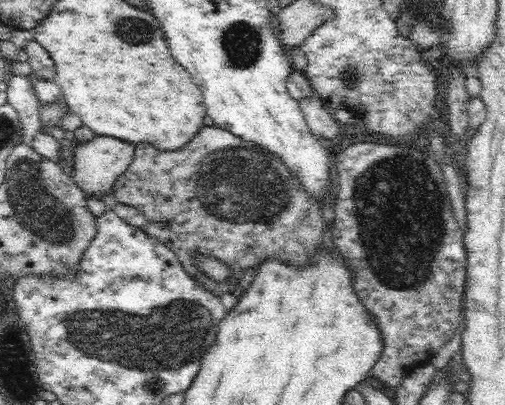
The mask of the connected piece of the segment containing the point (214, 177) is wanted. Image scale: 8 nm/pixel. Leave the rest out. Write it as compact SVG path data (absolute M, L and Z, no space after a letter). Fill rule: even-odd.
M200 126L198 133L192 137L192 139L176 151L160 151L154 144L139 143L134 147L134 160L130 163L129 169L122 175L118 176L113 185L113 195L115 199L124 205L131 205L141 211L146 218L143 230L150 236L158 238L166 247L170 248L182 262L184 270L188 272L188 275L193 276L196 281L200 282L202 286L208 288L210 292L216 294L218 297L227 291L232 292L236 283L242 279L244 272L248 267L253 267L255 271L268 259L276 258L280 262L288 262L296 268L303 268L308 264L311 264L315 260L316 252L322 248L322 233L326 226L326 222L322 218L322 204L312 198L300 184L300 180L296 176L292 176L289 168L286 167L284 161L277 157L272 152L264 151L262 146L254 143L247 142L242 138L234 135L232 132L222 129L218 126ZM195 255L211 255L218 261L223 261L231 269L231 274L227 280L223 282L216 282L212 278L204 277L204 271L200 270L196 264L194 264Z

